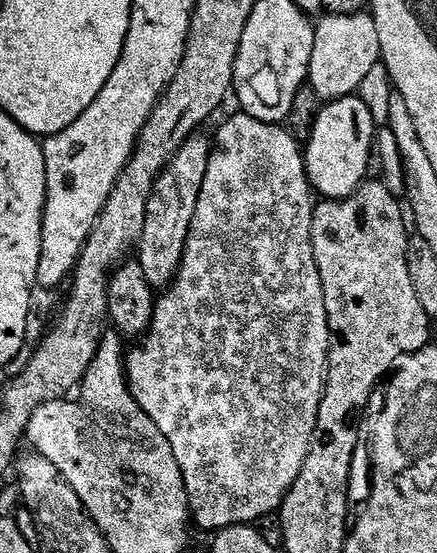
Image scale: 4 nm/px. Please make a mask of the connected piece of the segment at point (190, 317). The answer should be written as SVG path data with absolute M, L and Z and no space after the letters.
M236 113L217 131L217 143L212 148L207 177L199 193L199 205L195 205L195 217L187 237L181 268L168 287L160 292L153 304L153 320L149 330L138 342L134 351L126 354L125 378L129 381L129 391L135 397L139 409L159 425L159 429L171 441L175 461L183 473L183 485L187 489L189 514L208 533L216 533L228 527L243 527L256 524L256 519L264 515L280 512L281 502L295 485L303 461L313 444L315 421L319 417L319 405L323 401L325 382L329 376L329 322L327 305L323 293L323 281L315 265L311 225L315 192L309 185L305 172L305 157L298 140L284 126L264 123L244 113Z

